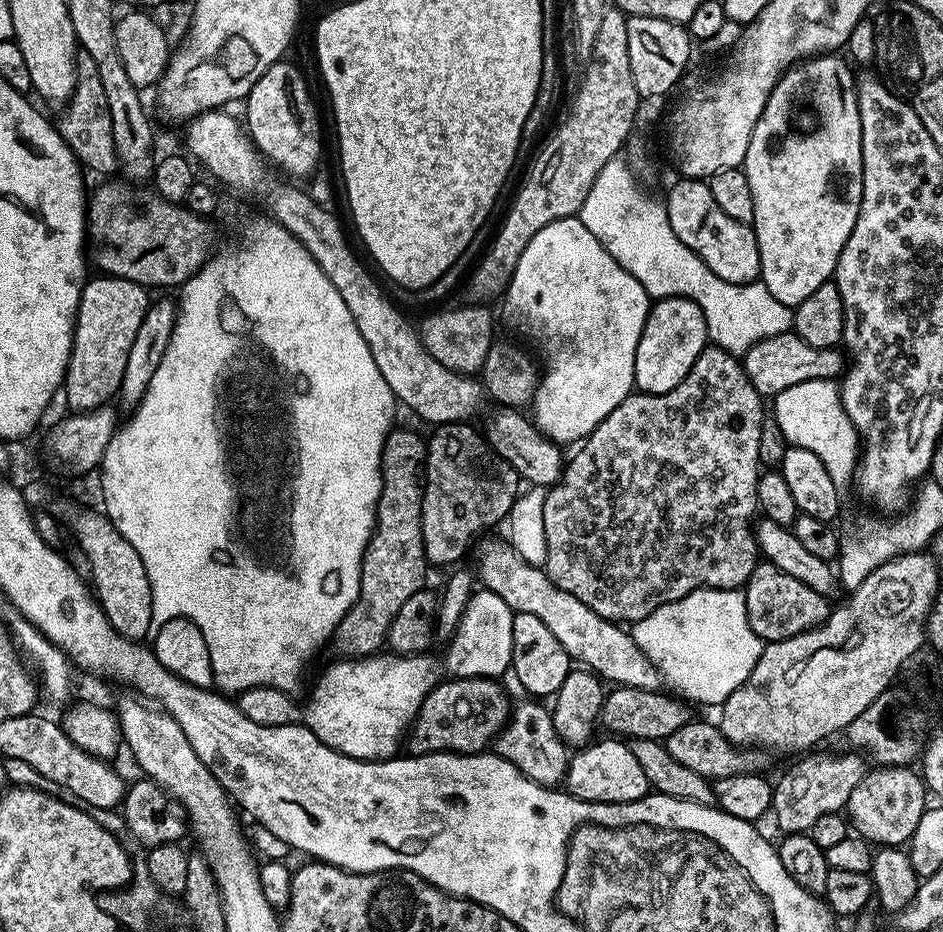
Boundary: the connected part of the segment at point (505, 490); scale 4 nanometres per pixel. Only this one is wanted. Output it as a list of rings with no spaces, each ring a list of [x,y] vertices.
[[[468,422],[459,424],[442,424],[430,436],[426,448],[426,463],[422,483],[422,538],[424,539],[424,558],[429,565],[452,564],[468,548],[471,536],[479,537],[491,524],[496,524],[507,517],[514,506],[516,497],[522,491],[522,478],[500,455],[489,446],[479,431],[472,429]]]

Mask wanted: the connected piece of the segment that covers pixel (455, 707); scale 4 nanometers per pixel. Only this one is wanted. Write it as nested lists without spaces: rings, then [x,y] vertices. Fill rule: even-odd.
[[[486,676],[444,678],[426,694],[418,714],[406,733],[406,748],[411,755],[429,756],[435,752],[479,754],[489,747],[504,729],[510,715],[508,696],[495,679]]]

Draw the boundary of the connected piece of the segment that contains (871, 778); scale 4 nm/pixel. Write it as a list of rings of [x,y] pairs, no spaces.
[[[873,767],[865,771],[862,782],[854,786],[848,799],[846,819],[855,835],[863,836],[873,846],[904,846],[918,830],[918,818],[926,807],[924,777],[911,767]]]

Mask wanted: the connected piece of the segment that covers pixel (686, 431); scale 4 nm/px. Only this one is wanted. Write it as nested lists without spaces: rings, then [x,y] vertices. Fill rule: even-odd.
[[[715,346],[704,348],[702,354],[698,354],[694,366],[690,366],[686,378],[682,378],[682,382],[678,382],[674,390],[666,394],[637,391],[627,396],[575,449],[576,457],[567,461],[560,481],[546,491],[546,506],[542,506],[542,526],[546,530],[546,562],[542,567],[554,586],[564,590],[566,594],[574,594],[574,598],[590,606],[594,614],[613,622],[644,619],[655,608],[688,596],[697,588],[743,589],[761,559],[760,550],[756,546],[754,521],[760,507],[758,482],[762,475],[762,465],[758,446],[766,419],[764,404],[758,390],[754,390],[750,378],[744,373],[743,363],[733,353]]]

